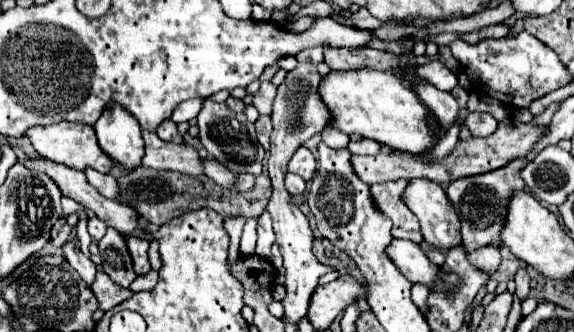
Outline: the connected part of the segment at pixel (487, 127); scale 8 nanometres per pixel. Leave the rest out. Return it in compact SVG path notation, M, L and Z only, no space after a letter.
M471 112L465 118L465 126L473 136L491 136L497 130L497 120L485 112Z

